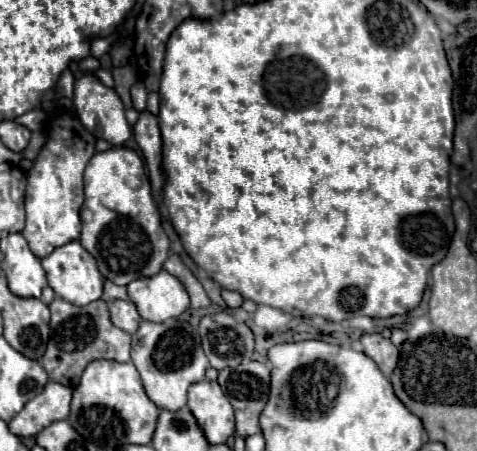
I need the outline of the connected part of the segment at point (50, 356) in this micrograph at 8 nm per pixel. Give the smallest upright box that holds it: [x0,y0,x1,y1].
[43,298,131,386]

